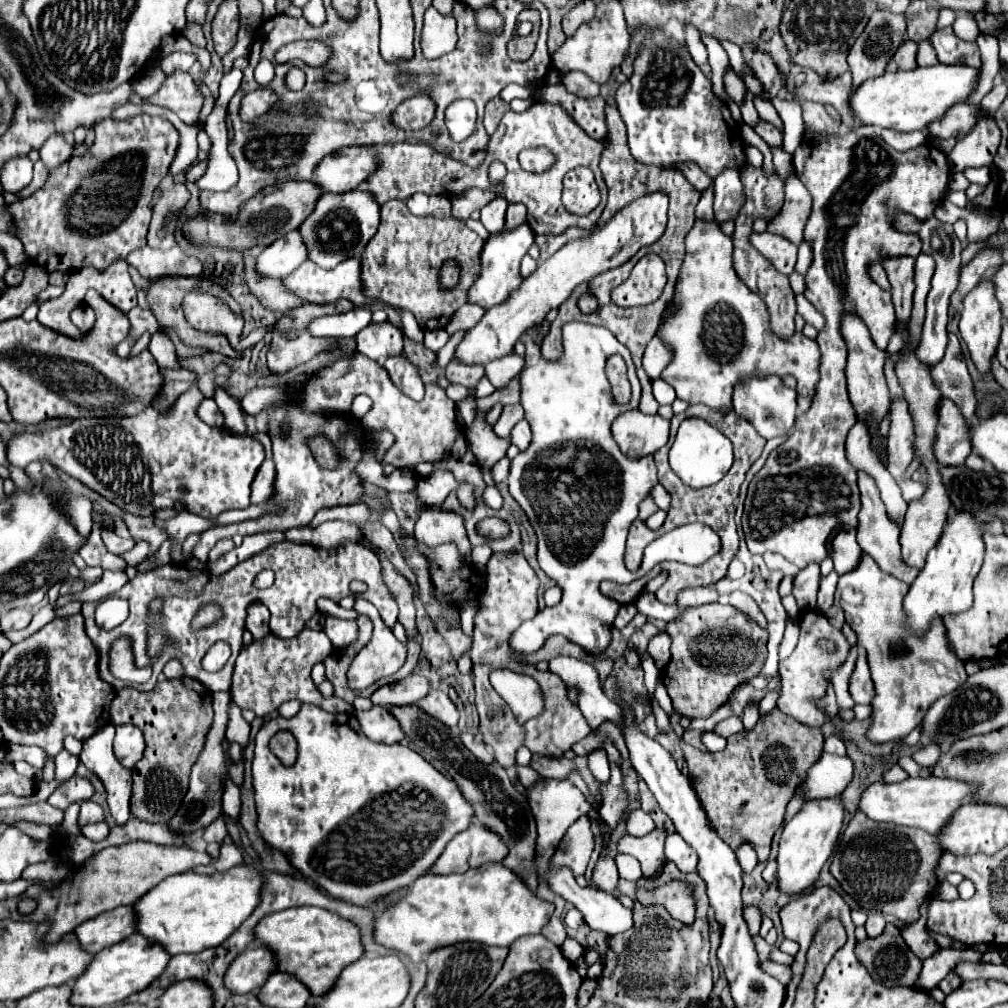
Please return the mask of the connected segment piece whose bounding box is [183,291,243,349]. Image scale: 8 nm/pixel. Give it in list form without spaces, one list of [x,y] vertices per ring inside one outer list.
[[[189,291],[183,297],[183,313],[193,329],[221,333],[233,347],[239,349],[243,337],[243,315],[233,313],[219,297]]]

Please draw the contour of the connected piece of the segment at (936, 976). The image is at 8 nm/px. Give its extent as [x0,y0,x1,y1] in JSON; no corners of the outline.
[917,947,982,991]

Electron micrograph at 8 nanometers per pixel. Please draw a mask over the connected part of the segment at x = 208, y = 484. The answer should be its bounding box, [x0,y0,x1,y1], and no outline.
[7,379,265,519]

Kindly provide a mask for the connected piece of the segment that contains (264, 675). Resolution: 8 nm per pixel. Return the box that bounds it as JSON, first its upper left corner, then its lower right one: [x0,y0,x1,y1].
[231,629,353,717]

